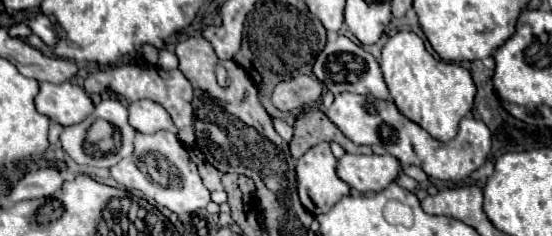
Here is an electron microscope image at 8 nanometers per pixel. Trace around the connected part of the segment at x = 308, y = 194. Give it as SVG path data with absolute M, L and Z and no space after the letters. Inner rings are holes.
M329 143L311 147L297 161L299 199L303 207L313 213L327 213L331 207L349 195L349 185L335 173L337 159L333 157Z

